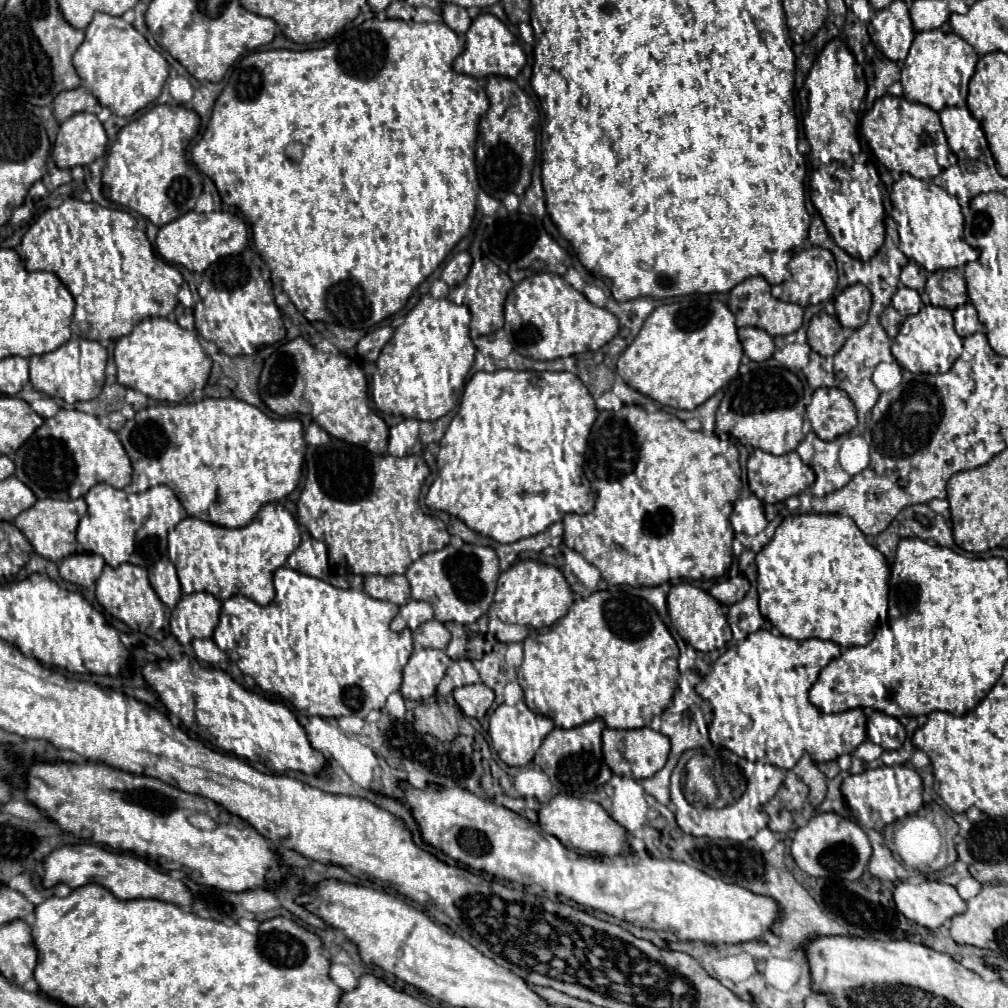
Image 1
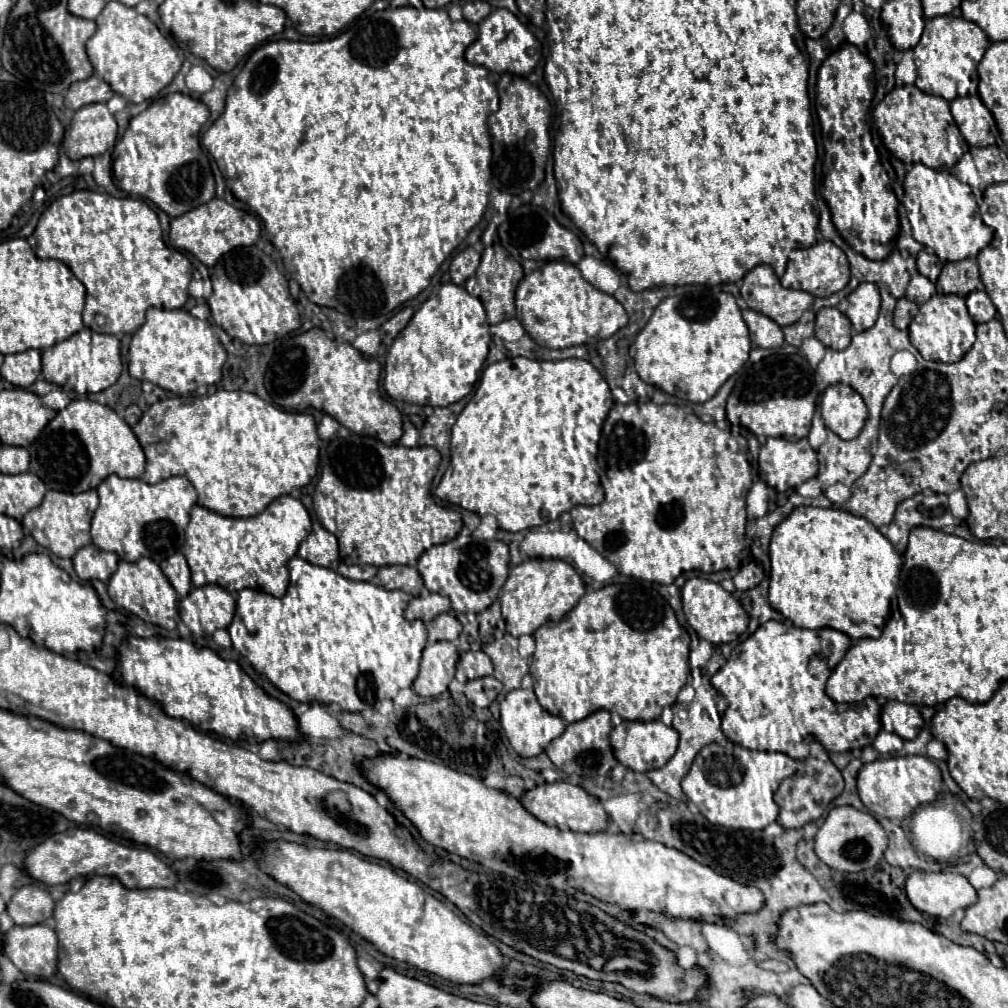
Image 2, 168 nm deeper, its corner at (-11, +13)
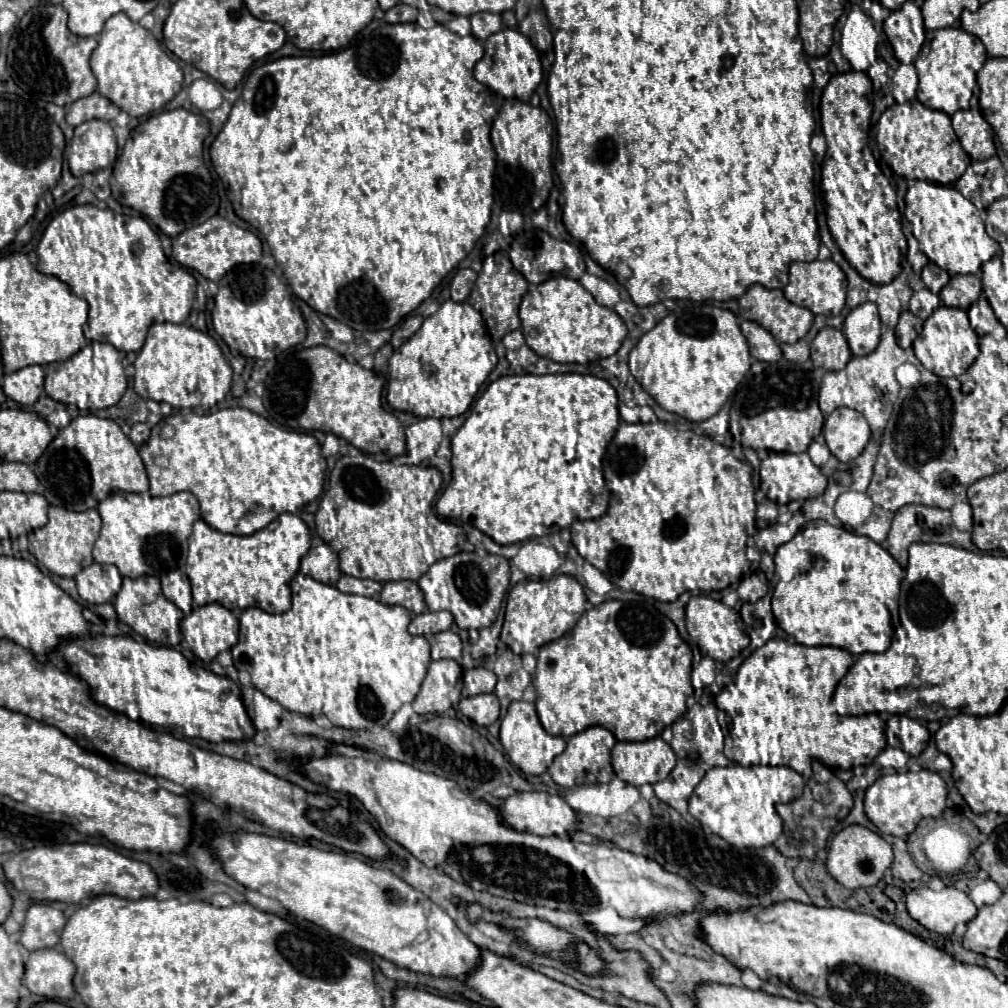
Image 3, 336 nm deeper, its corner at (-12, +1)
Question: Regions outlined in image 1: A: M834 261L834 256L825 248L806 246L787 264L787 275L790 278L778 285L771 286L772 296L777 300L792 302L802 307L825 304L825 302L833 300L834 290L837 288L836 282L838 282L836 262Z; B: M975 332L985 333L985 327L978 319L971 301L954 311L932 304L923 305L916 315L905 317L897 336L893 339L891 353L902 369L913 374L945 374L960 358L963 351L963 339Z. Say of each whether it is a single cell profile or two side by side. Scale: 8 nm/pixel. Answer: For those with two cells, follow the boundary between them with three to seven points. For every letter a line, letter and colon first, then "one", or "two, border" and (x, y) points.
A: one
B: two, border (952, 311), (955, 331), (963, 338)

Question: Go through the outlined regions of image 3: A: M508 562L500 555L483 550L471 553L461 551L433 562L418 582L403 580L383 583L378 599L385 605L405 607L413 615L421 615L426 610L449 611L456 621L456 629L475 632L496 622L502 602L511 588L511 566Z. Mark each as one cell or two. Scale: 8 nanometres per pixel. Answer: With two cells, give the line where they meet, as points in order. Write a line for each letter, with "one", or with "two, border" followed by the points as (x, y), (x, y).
A: two, border (417, 582), (423, 596), (427, 609)

